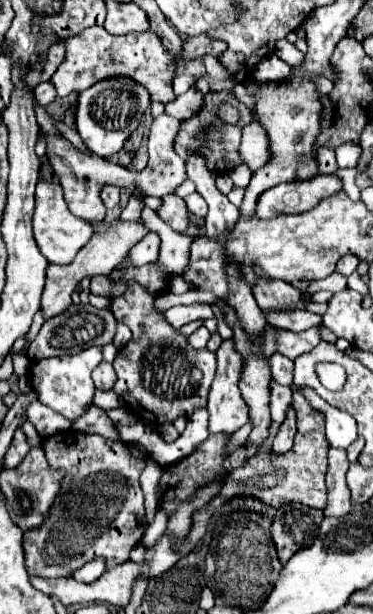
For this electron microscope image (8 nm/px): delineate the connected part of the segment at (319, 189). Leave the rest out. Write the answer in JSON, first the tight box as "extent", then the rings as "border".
{"extent":[256,174,342,218],"border":[[[336,174],[314,176],[310,180],[296,180],[278,184],[256,202],[256,218],[276,218],[280,214],[299,214],[312,210],[320,200],[330,198],[342,190],[342,180]]]}

